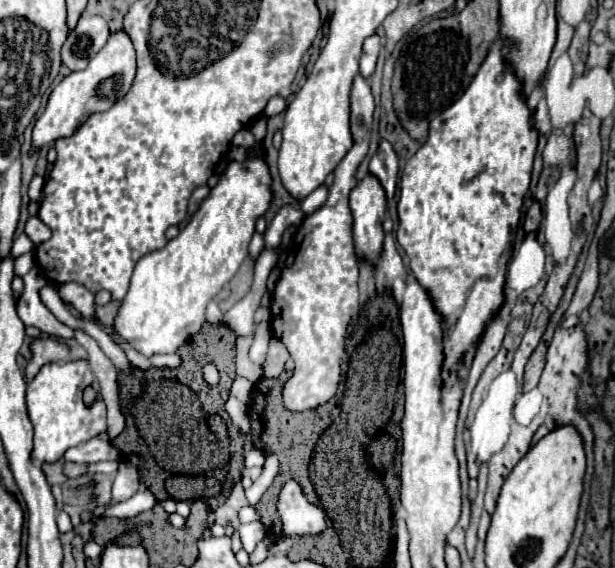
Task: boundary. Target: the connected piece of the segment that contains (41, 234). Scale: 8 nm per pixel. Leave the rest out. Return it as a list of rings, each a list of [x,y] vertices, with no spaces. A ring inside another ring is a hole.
[[[28,217],[24,233],[30,237],[30,241],[34,245],[40,245],[40,243],[44,243],[44,241],[48,241],[52,237],[52,231],[38,217]]]

